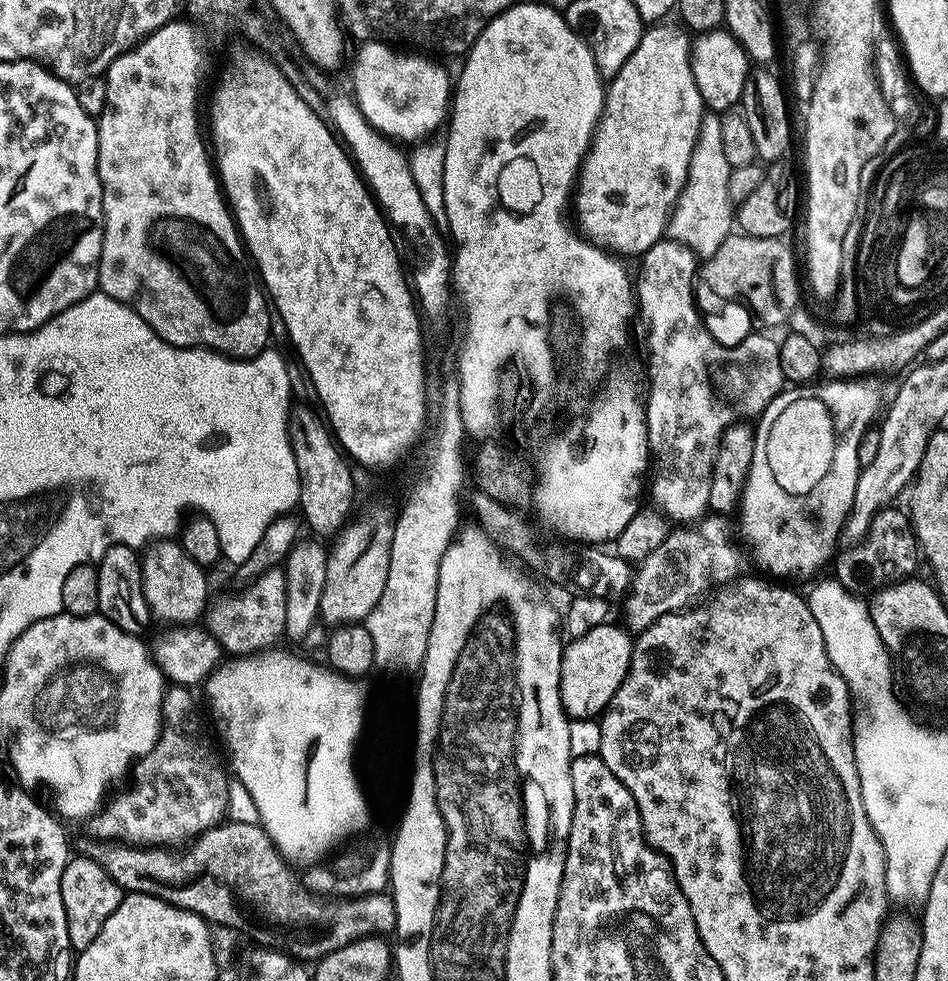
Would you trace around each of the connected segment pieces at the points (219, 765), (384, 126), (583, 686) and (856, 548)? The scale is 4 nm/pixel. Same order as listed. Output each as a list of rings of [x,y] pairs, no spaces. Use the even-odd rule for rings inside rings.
[[[172,686],[165,691],[160,736],[155,746],[133,763],[132,788],[109,799],[87,821],[95,839],[133,846],[183,845],[225,819],[230,772],[204,729],[192,692],[188,686]]]
[[[369,40],[357,48],[360,49],[352,66],[350,92],[370,126],[393,141],[418,142],[445,123],[454,84],[451,79],[448,81],[447,70],[432,61],[435,59],[412,50],[401,50],[382,40]]]
[[[605,622],[563,645],[560,654],[560,701],[565,714],[573,721],[599,717],[621,685],[632,657],[633,642],[633,637],[621,628]]]
[[[887,506],[880,509],[869,524],[869,530],[859,542],[853,543],[853,548],[841,551],[835,557],[835,579],[840,581],[843,588],[849,590],[859,589],[859,584],[867,580],[880,580],[879,582],[895,582],[901,578],[913,575],[918,560],[918,545],[916,532],[912,528],[911,519],[907,511]]]

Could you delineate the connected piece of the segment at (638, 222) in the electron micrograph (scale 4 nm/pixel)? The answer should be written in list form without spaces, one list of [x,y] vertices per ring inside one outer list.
[[[668,23],[649,27],[634,54],[626,58],[626,66],[611,77],[592,145],[584,156],[574,185],[574,208],[576,204],[576,220],[583,239],[620,258],[639,258],[654,242],[665,239],[668,218],[688,177],[690,158],[706,115],[704,99],[692,73],[689,33],[683,27],[675,28]]]

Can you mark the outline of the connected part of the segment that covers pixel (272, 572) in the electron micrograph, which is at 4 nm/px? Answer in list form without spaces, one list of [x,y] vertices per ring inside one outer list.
[[[277,566],[263,572],[253,580],[243,585],[241,592],[228,592],[211,601],[206,609],[206,627],[208,633],[220,644],[225,653],[233,657],[245,656],[253,652],[268,650],[273,647],[276,639],[284,636],[286,626],[286,582],[283,567]]]

